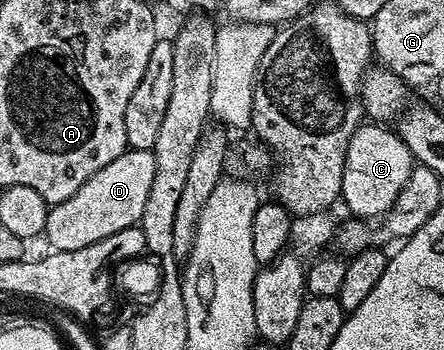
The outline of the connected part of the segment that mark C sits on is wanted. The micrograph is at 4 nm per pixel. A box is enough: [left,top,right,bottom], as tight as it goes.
[341,122,413,218]

